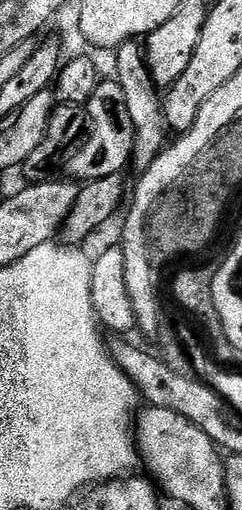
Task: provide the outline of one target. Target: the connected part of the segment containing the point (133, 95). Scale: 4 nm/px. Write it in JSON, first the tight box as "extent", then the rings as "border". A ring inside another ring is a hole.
{"extent":[114,41,170,171],"border":[[[139,41],[122,43],[115,51],[114,57],[116,57],[114,78],[119,82],[123,94],[126,95],[126,109],[130,115],[130,124],[134,124],[136,129],[131,165],[136,166],[137,171],[142,171],[150,168],[154,160],[158,160],[158,156],[170,141],[170,131],[164,119],[164,104],[155,80],[148,73],[148,64],[144,61],[144,52]]]}

